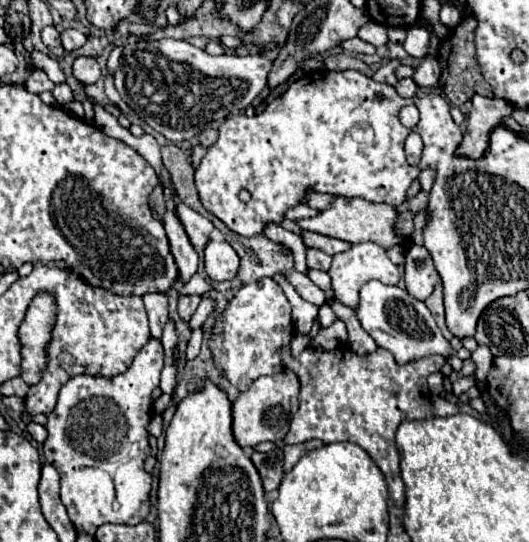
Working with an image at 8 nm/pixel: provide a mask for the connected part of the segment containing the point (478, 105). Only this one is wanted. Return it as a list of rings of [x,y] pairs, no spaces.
[[[474,95],[472,109],[468,113],[468,129],[464,133],[462,143],[456,149],[456,155],[468,159],[480,159],[488,149],[492,129],[502,123],[504,115],[510,113],[512,113],[512,105],[508,101]]]

